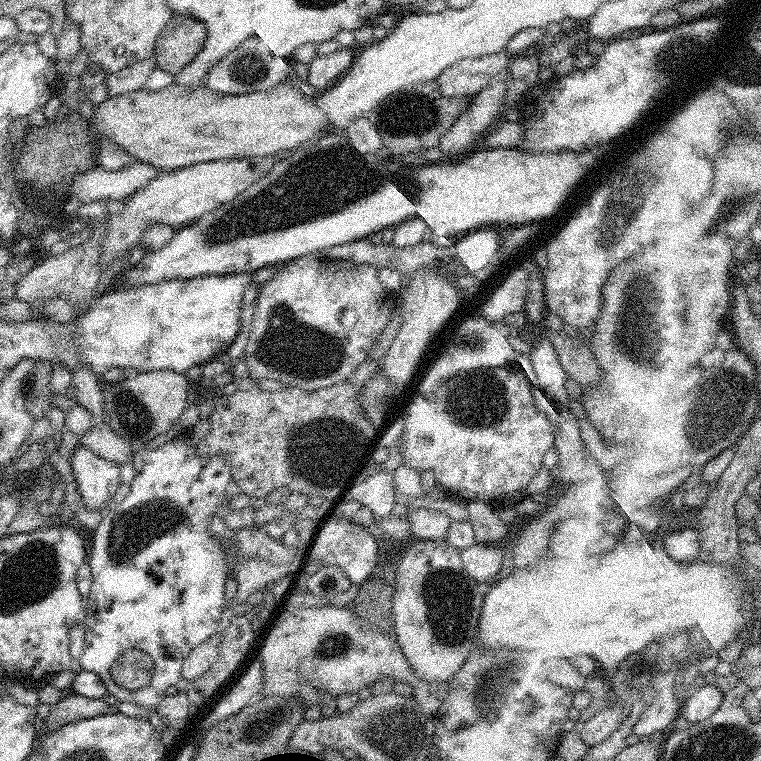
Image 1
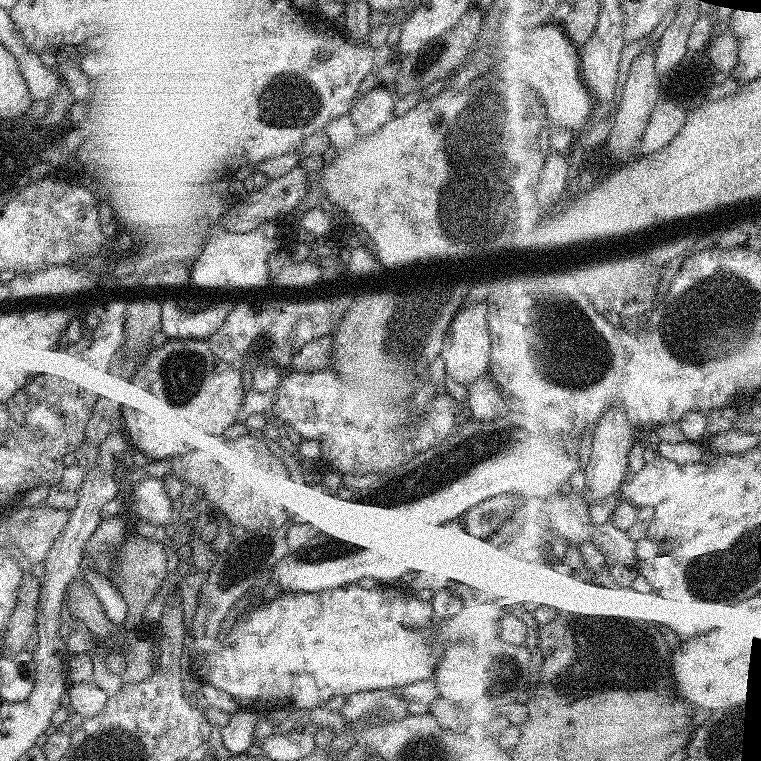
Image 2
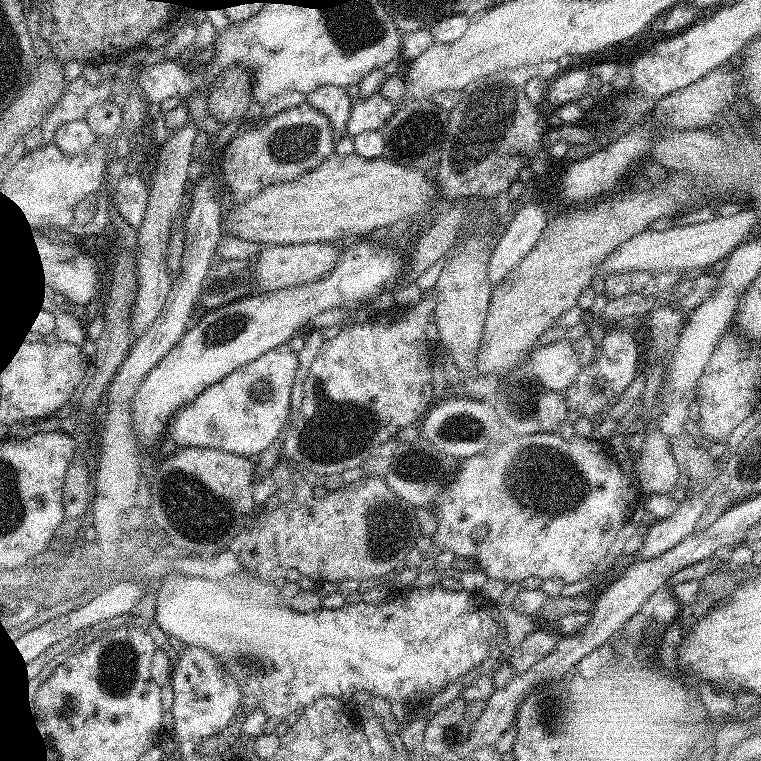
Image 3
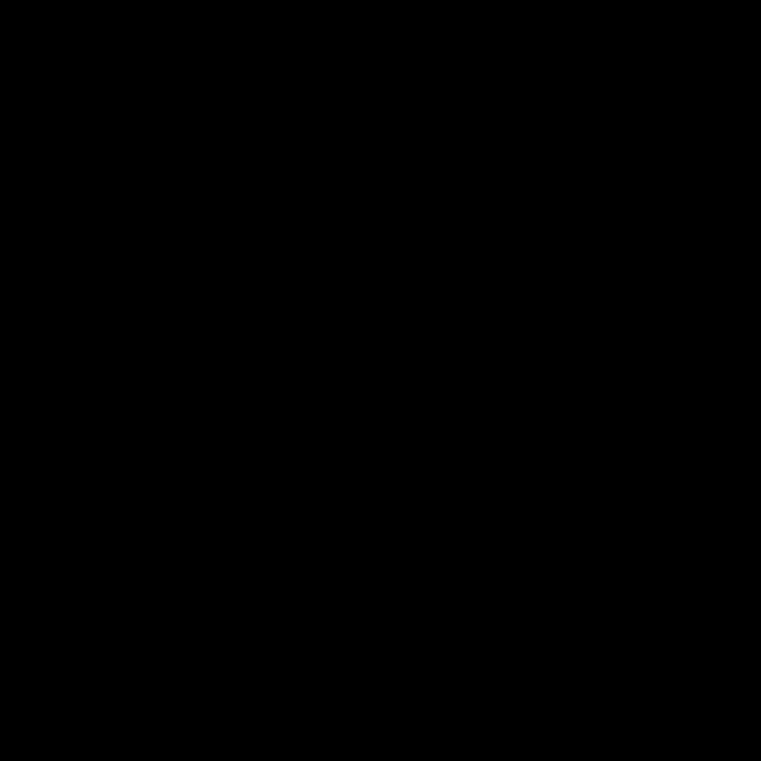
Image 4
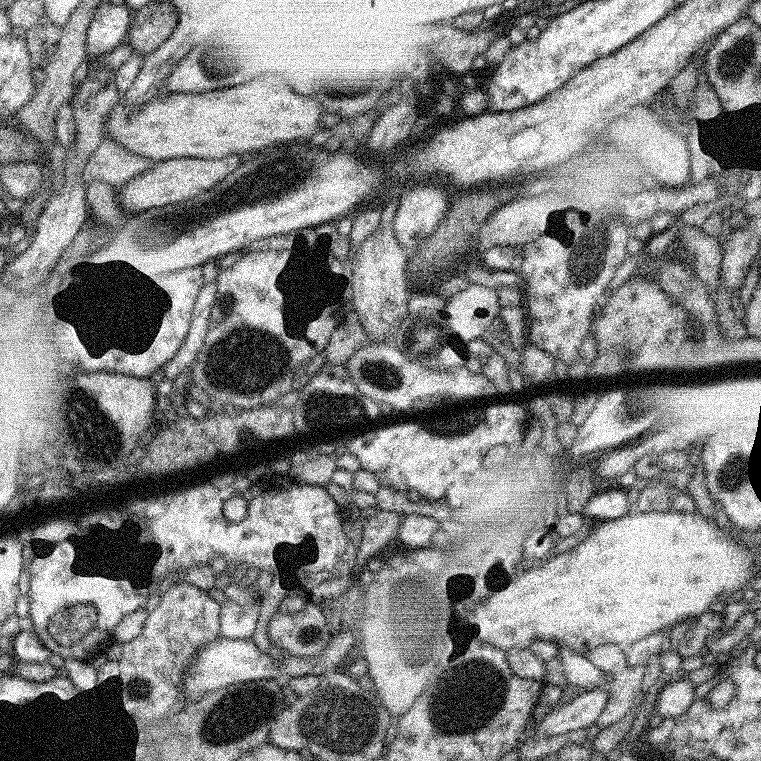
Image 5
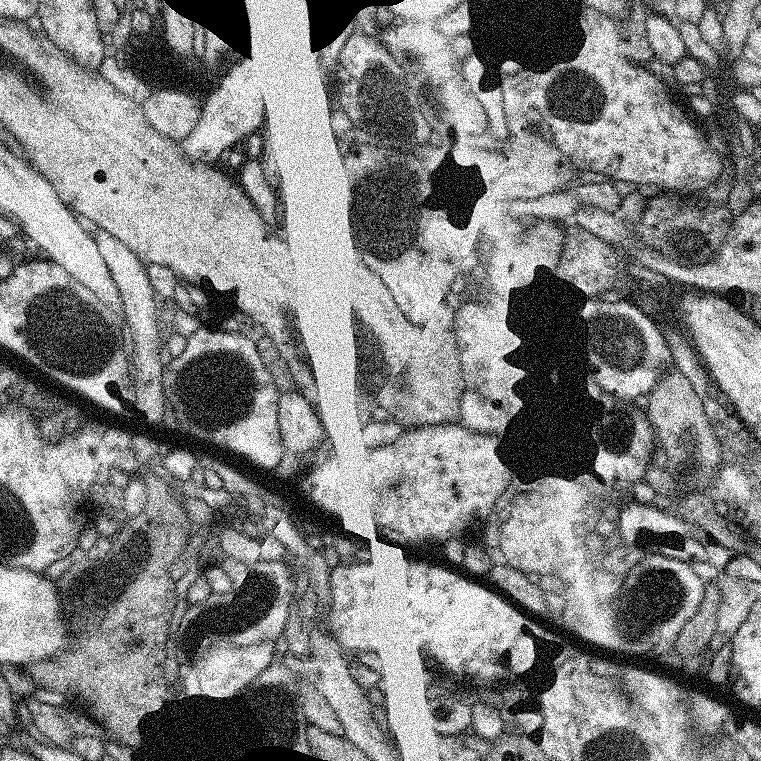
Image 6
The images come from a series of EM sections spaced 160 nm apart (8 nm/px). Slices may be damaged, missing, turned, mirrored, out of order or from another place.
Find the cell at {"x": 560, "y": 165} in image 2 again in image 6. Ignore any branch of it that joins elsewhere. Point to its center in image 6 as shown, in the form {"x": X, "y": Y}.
{"x": 252, "y": 179}

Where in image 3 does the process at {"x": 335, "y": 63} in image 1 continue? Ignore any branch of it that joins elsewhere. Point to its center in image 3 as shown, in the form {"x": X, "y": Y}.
{"x": 369, "y": 114}

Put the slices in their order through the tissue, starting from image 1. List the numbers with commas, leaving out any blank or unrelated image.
1, 5, 3, 6, 2

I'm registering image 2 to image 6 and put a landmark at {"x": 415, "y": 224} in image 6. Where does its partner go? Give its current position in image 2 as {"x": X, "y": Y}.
{"x": 430, "y": 206}

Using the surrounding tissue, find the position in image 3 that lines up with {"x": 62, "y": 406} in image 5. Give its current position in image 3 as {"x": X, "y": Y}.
{"x": 164, "y": 491}

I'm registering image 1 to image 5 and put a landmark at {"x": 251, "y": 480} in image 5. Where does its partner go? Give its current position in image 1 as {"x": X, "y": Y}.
{"x": 306, "y": 520}

